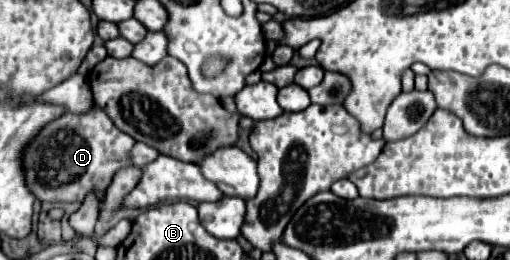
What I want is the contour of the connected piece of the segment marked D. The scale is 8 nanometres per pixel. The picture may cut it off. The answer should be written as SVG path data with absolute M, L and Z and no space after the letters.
M96 106L82 116L68 112L58 118L58 122L50 122L50 126L34 138L34 146L26 150L28 186L42 202L82 202L94 188L102 200L114 172L128 166L130 146L134 146L134 138L118 130L106 112L96 110Z

